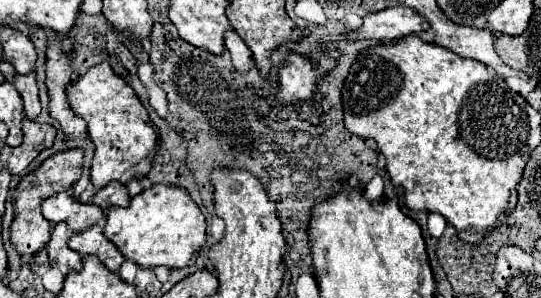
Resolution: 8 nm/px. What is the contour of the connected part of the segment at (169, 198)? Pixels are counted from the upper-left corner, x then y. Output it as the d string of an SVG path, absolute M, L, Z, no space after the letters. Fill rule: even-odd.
M154 185L152 189L136 195L128 209L112 207L108 211L104 235L120 249L126 259L144 269L158 265L166 265L170 269L186 267L206 243L206 217L190 199L186 189Z

